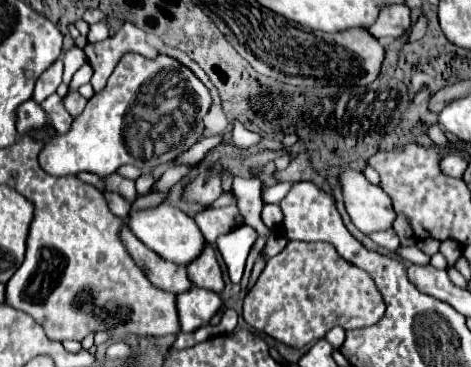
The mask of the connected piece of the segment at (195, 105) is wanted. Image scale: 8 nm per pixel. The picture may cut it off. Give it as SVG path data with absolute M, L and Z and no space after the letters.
M125 54L105 90L95 94L85 110L73 118L69 132L57 134L41 148L41 168L51 176L93 172L101 178L117 172L123 164L151 170L175 160L203 136L203 116L209 106L209 90L177 60L169 56L147 60L139 54Z

